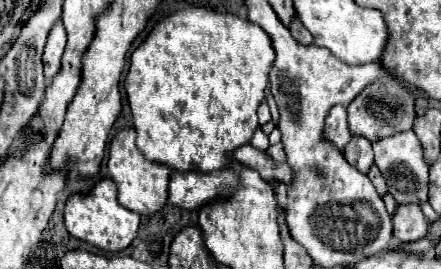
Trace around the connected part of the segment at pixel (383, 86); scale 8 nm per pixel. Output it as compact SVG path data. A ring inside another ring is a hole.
M376 80L356 96L356 100L348 106L348 124L354 136L366 136L370 142L380 140L384 136L392 136L400 130L412 128L414 122L414 94L406 88L400 88L394 80Z

